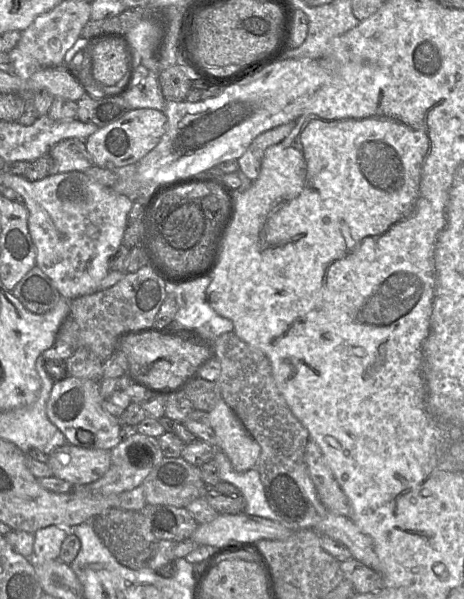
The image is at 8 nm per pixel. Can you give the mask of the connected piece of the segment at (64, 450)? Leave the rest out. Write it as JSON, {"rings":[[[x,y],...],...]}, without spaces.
{"rings":[[[67,443],[49,454],[48,464],[54,477],[81,486],[99,480],[109,470],[111,450],[87,449]]]}

